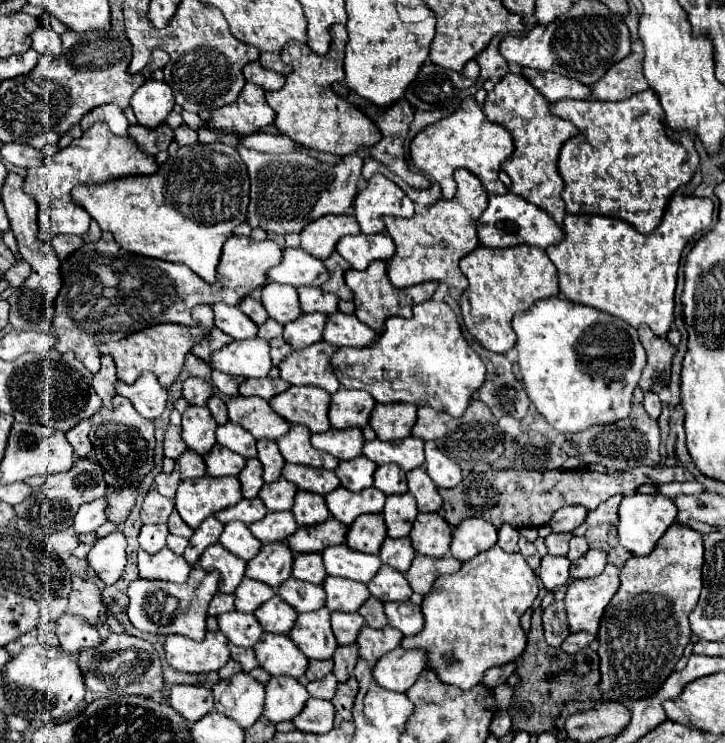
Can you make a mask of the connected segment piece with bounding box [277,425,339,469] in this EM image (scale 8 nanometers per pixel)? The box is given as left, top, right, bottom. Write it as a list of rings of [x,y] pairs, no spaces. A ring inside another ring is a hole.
[[[291,425],[289,433],[283,435],[277,445],[285,461],[289,463],[301,463],[301,465],[311,465],[311,467],[325,467],[325,469],[335,469],[339,465],[339,459],[333,457],[331,453],[319,451],[311,445],[309,441],[311,431],[303,425]]]

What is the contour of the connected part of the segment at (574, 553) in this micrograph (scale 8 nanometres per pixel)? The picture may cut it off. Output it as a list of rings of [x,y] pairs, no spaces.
[[[573,537],[573,539],[569,541],[569,553],[567,553],[567,557],[569,557],[571,561],[575,561],[575,559],[579,559],[581,555],[585,555],[587,549],[589,549],[589,545],[587,545],[587,539],[585,539],[585,537]]]

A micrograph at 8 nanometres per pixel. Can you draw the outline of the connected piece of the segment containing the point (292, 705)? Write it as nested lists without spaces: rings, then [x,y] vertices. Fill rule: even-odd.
[[[285,675],[271,677],[265,689],[267,689],[267,695],[265,695],[263,715],[273,723],[293,719],[309,699],[305,685]]]

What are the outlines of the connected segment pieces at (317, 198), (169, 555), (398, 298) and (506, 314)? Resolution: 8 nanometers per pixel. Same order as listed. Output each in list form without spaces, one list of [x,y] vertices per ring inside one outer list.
[[[235,147],[247,165],[251,181],[251,203],[247,225],[267,233],[301,233],[309,223],[325,215],[351,213],[357,181],[361,177],[363,159],[357,155],[345,157],[339,165],[327,165],[307,157],[305,153],[269,155],[245,147]]]
[[[163,547],[155,555],[139,551],[139,577],[183,583],[183,581],[187,581],[191,569],[193,567],[185,561],[183,555],[175,555],[167,547]]]
[[[373,261],[365,271],[349,269],[345,273],[345,283],[353,291],[353,295],[355,295],[353,303],[355,303],[355,315],[357,315],[357,319],[363,321],[365,325],[369,325],[377,333],[383,331],[385,319],[389,319],[393,315],[409,317],[411,315],[411,307],[417,305],[417,303],[421,303],[421,301],[431,299],[433,293],[435,293],[435,289],[437,289],[435,281],[425,281],[421,285],[413,285],[413,287],[407,287],[407,289],[393,287],[391,281],[389,281],[389,277],[387,277],[387,263],[385,261]]]
[[[479,245],[461,259],[461,271],[469,281],[469,289],[459,297],[461,317],[467,331],[489,351],[505,353],[515,345],[511,319],[517,311],[529,309],[535,301],[559,295],[557,269],[545,251],[517,245],[507,249],[491,249]]]

